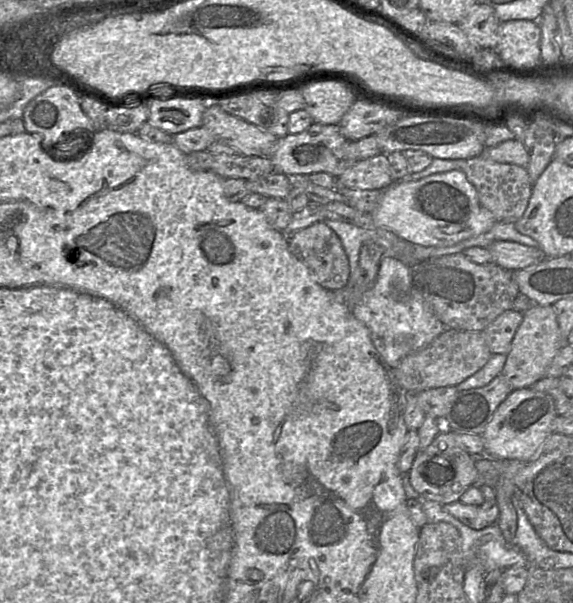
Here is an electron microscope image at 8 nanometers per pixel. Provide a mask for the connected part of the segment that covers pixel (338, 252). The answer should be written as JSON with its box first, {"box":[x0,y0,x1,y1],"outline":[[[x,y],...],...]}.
{"box":[288,222,350,291],"outline":[[[317,222],[288,236],[288,247],[321,287],[335,291],[346,286],[350,276],[349,260],[340,238],[326,224]]]}

